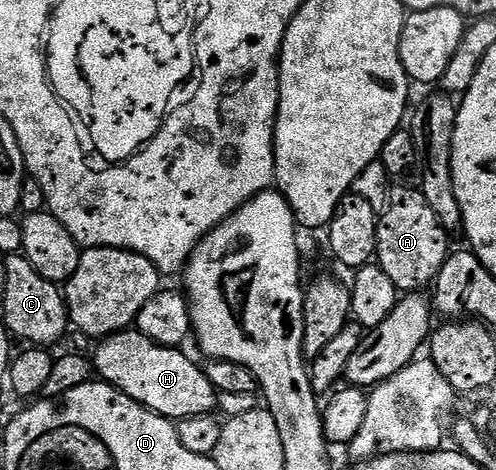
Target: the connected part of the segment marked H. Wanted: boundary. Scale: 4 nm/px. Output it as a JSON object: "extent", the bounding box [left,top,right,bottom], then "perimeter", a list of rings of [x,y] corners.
{"extent":[92,328,220,420],"perimeter":[[[137,328],[112,334],[97,346],[98,351],[92,354],[97,377],[141,406],[171,420],[215,413],[214,405],[220,401],[218,391],[208,380],[205,369],[181,354],[181,349],[156,344]]]}

